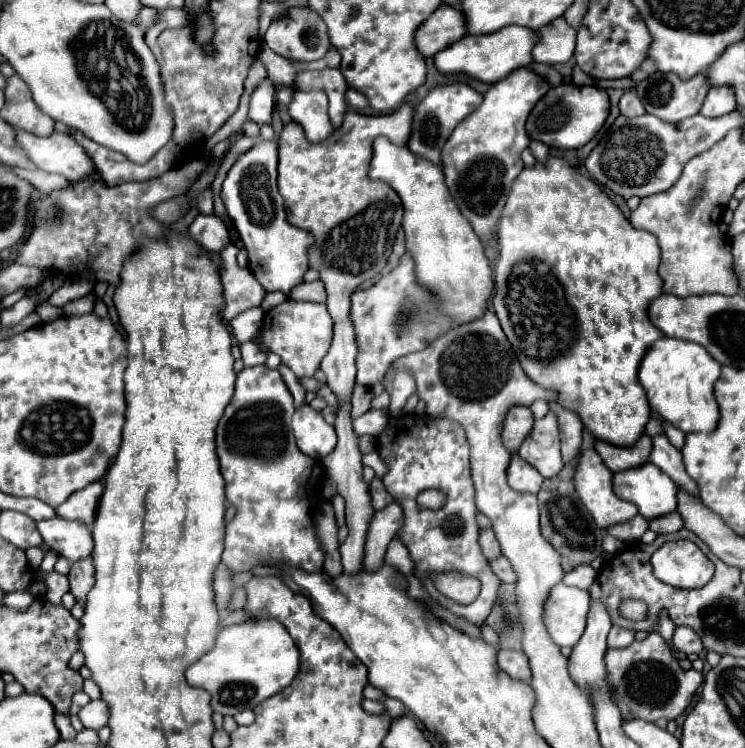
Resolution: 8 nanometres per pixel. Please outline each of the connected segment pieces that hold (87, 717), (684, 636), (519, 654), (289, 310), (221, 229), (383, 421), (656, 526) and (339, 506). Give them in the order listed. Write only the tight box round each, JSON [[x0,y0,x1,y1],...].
[[77,699,109,731],[673,627,703,655],[499,649,531,681],[261,301,333,377],[189,213,231,253],[353,409,388,437],[649,513,683,533],[332,495,345,528]]

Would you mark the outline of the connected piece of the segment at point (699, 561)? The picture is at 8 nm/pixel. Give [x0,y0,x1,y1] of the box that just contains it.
[651,541,713,589]

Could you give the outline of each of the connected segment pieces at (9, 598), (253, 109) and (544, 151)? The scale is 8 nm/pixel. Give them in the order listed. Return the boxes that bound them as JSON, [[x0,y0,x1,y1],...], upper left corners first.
[[3,589,33,609],[249,79,275,125],[529,141,549,161]]

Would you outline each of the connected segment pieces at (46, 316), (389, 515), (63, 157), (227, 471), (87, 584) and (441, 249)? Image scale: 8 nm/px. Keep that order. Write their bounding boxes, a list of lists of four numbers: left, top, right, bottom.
[[39,303,63,323],[364,503,403,571],[15,129,95,181],[217,365,323,571],[69,559,93,599],[369,137,495,325]]

